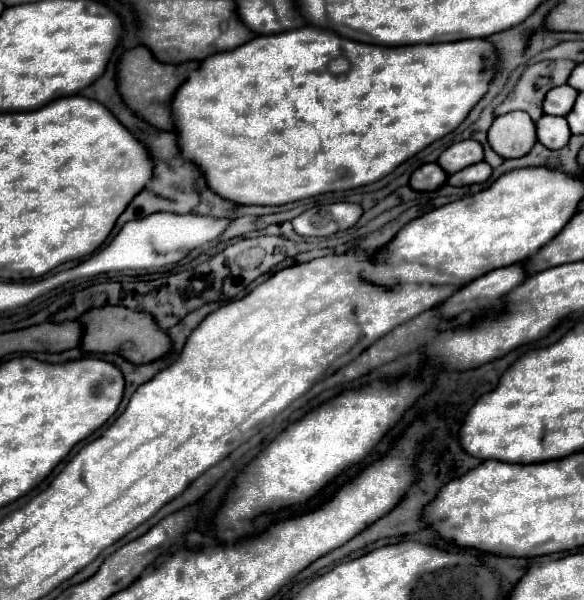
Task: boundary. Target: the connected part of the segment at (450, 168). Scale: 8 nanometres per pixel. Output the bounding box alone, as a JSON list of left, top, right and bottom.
[437,140,483,174]

